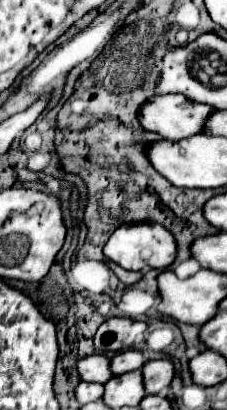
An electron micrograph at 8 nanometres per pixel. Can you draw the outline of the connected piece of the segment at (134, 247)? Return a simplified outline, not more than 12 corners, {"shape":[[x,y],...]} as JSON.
{"shape":[[126,224],[102,252],[126,270],[164,270],[174,236],[160,224]]}

